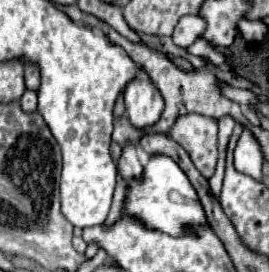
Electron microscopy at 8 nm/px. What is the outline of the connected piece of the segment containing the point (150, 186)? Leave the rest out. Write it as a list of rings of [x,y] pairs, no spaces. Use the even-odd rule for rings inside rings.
[[[150,155],[148,163],[144,165],[142,177],[128,181],[124,213],[140,221],[146,229],[162,231],[172,237],[184,237],[190,231],[190,227],[196,225],[210,227],[196,189],[192,187],[186,173],[178,167],[178,163],[168,155]]]

